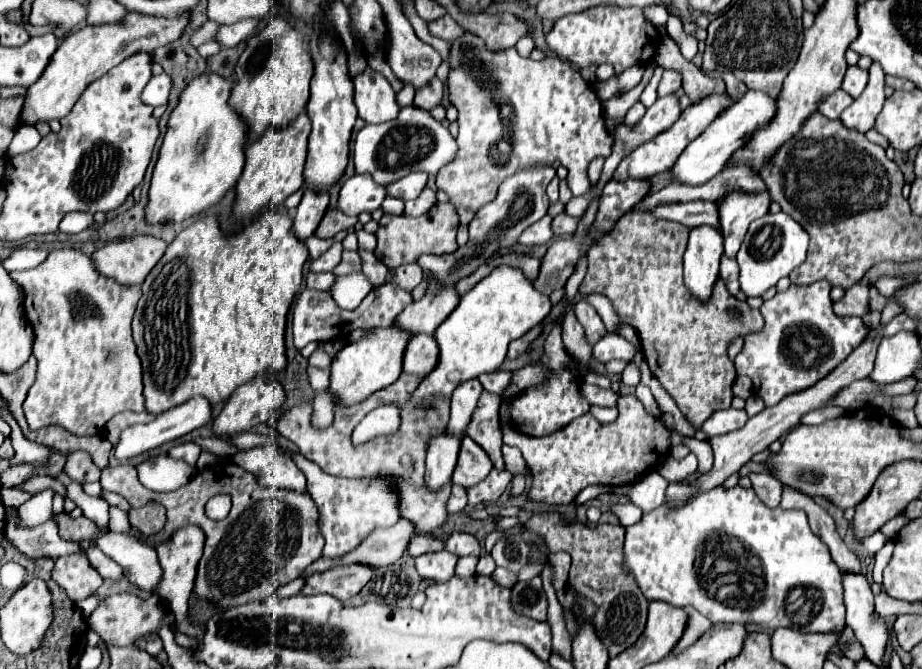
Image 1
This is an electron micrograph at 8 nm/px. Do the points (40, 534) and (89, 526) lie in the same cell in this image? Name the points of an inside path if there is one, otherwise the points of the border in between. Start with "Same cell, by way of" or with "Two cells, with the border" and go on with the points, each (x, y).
Two cells, with the border (66, 513), (61, 513), (56, 517), (57, 526), (59, 527), (59, 534), (61, 535), (62, 539), (67, 539), (68, 541), (82, 542)

